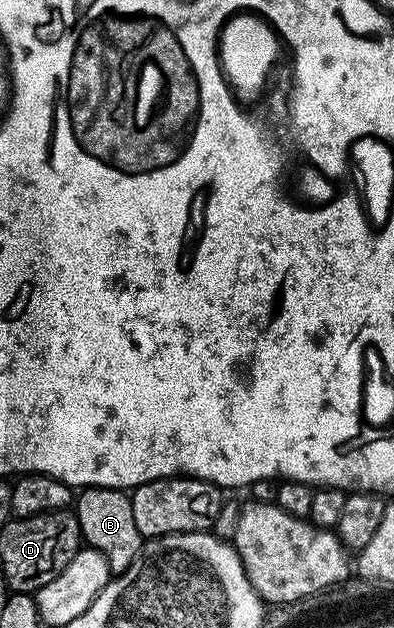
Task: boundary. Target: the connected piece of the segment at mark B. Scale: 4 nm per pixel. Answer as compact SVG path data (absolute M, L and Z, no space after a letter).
M106 486L84 487L75 498L75 513L82 539L104 556L114 575L123 573L133 563L143 545L139 528L135 528L135 512L131 512L132 503L133 499L126 491Z

